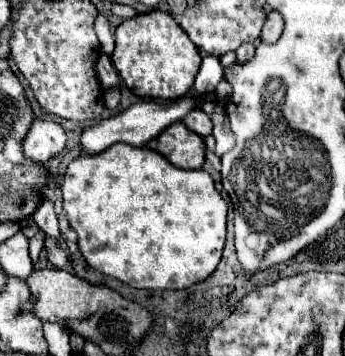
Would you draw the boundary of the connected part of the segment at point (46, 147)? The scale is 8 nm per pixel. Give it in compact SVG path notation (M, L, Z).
M33 119L33 125L23 141L25 157L47 163L53 155L61 153L67 145L67 135L61 125L49 119Z

